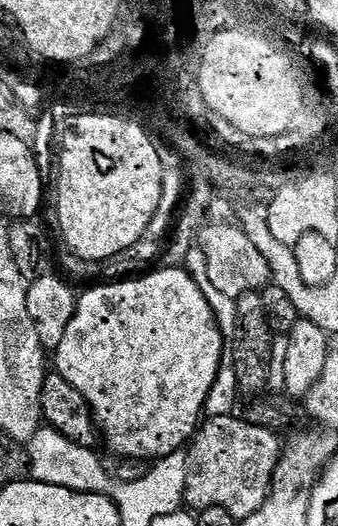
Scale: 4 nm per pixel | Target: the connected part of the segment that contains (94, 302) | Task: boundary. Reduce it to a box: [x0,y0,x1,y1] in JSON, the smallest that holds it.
[56,267,224,461]

